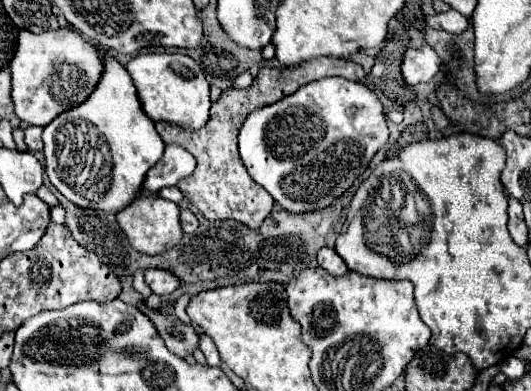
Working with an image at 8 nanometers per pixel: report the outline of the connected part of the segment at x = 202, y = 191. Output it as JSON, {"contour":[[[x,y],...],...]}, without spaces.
{"contour":[[[318,57],[312,61],[304,61],[302,65],[296,67],[264,67],[254,77],[254,83],[248,89],[242,91],[226,89],[222,97],[212,105],[210,121],[202,129],[182,129],[178,125],[156,123],[156,131],[166,145],[170,143],[182,145],[196,157],[198,165],[194,173],[182,179],[178,187],[182,189],[184,197],[194,207],[198,207],[198,211],[206,219],[210,221],[234,219],[238,223],[244,223],[248,229],[258,229],[262,225],[266,215],[272,211],[274,199],[262,187],[256,185],[256,181],[246,173],[242,159],[238,157],[238,131],[242,127],[242,121],[250,111],[280,101],[282,97],[294,93],[302,85],[322,77],[344,77],[350,81],[360,81],[364,77],[364,69],[352,61],[334,59],[334,57]]]}

